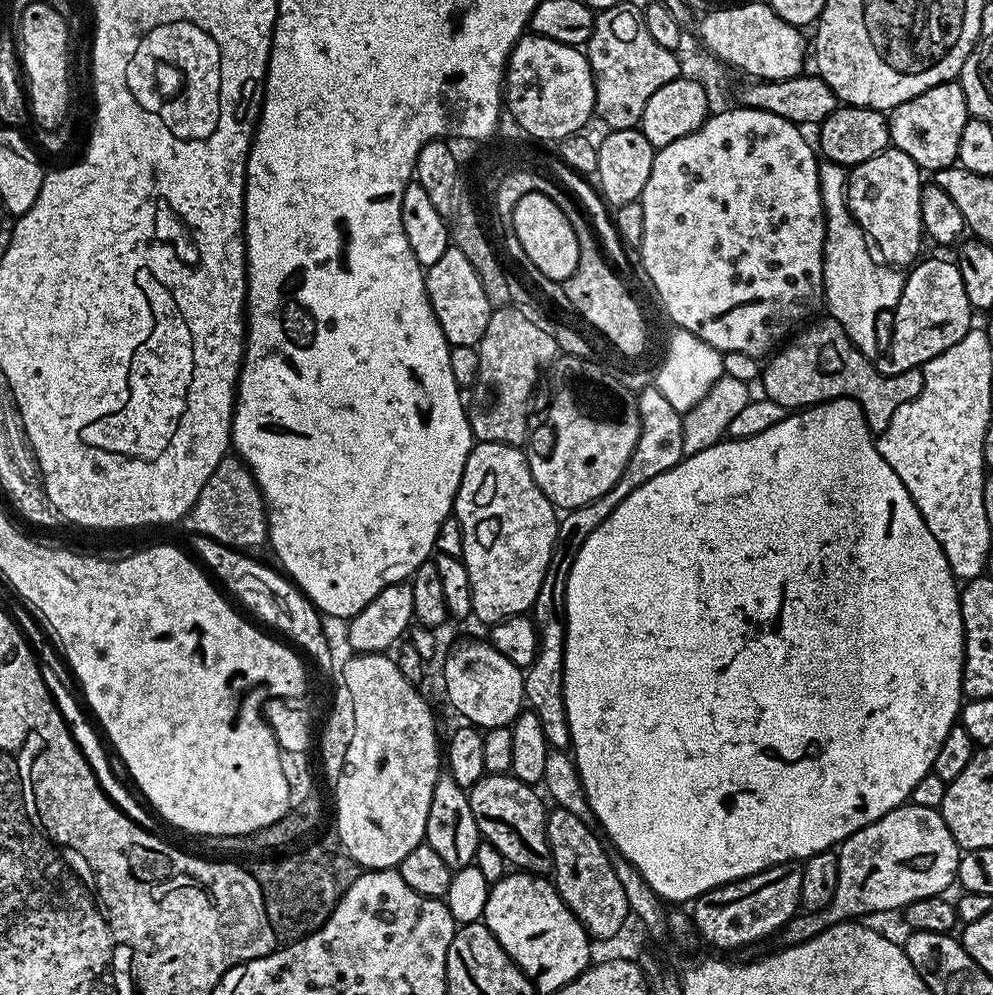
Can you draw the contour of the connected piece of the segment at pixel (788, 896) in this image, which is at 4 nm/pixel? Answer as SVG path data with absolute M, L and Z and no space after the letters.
M799 863L775 864L758 874L697 896L690 908L692 923L699 939L716 948L740 948L743 944L752 944L778 931L798 912L801 886L802 867Z

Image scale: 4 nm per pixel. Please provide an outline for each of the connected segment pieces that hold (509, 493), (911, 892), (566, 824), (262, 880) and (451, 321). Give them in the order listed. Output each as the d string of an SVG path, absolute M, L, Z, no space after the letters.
M477 443L472 452L466 458L466 466L462 470L460 489L456 491L456 503L454 514L462 526L462 538L464 539L463 561L466 570L470 574L470 594L472 595L472 616L480 619L485 626L491 626L502 622L511 616L523 616L531 609L532 604L538 598L538 590L542 590L542 578L546 578L546 570L550 566L550 554L554 550L556 541L556 526L558 523L557 509L542 494L542 490L534 482L532 471L528 465L528 456L523 447L515 444L482 444Z
M905 802L900 807L887 812L881 820L875 820L872 824L868 824L865 828L860 828L853 836L848 836L839 845L838 848L838 890L836 891L836 899L834 901L835 911L840 912L892 912L902 910L910 902L914 902L918 898L930 898L947 893L948 887L954 884L957 879L956 871L960 865L960 857L962 849L956 840L950 834L950 830L946 826L946 822L941 818L939 811L935 808L927 808L926 806L918 806L911 802Z
M553 807L547 813L546 838L552 855L550 876L556 885L556 893L562 898L564 905L575 914L578 922L588 931L589 937L595 938L597 941L599 941L598 939L608 940L611 936L618 935L623 930L624 923L630 920L626 890L622 890L622 882L618 882L618 874L614 874L612 856L605 841L599 835L596 837L586 823L588 822L583 817L570 814L570 810L565 808Z
M312 844L305 852L296 852L293 856L276 858L260 858L251 865L252 877L258 882L262 890L262 898L266 906L266 918L270 918L270 926L274 930L277 941L281 945L292 944L296 940L314 934L330 918L334 906L342 898L344 891L352 885L362 871L359 864L348 857L347 852L339 847L323 848L320 844Z
M449 246L446 254L438 258L438 262L426 269L424 285L428 291L430 306L449 345L452 348L476 348L494 310L490 302L486 302L482 282L478 282L478 274L474 274L474 266L470 266L466 254L462 254L462 250L454 246Z

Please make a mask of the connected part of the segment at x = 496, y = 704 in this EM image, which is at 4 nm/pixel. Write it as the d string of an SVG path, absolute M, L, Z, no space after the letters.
M487 641L462 642L452 647L442 666L442 680L451 706L467 723L482 730L509 727L523 711L523 669L494 650Z

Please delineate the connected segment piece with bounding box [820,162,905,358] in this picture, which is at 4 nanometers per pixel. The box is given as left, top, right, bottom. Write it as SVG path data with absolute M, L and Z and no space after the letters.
M827 162L820 164L820 193L824 207L824 299L826 308L832 311L829 312L831 319L837 320L842 326L842 330L846 330L852 345L864 356L872 358L875 357L876 352L876 319L883 312L888 314L895 309L898 298L904 289L905 273L881 262L870 251L864 231L856 225L852 211L848 208L847 183L848 172L842 165Z

